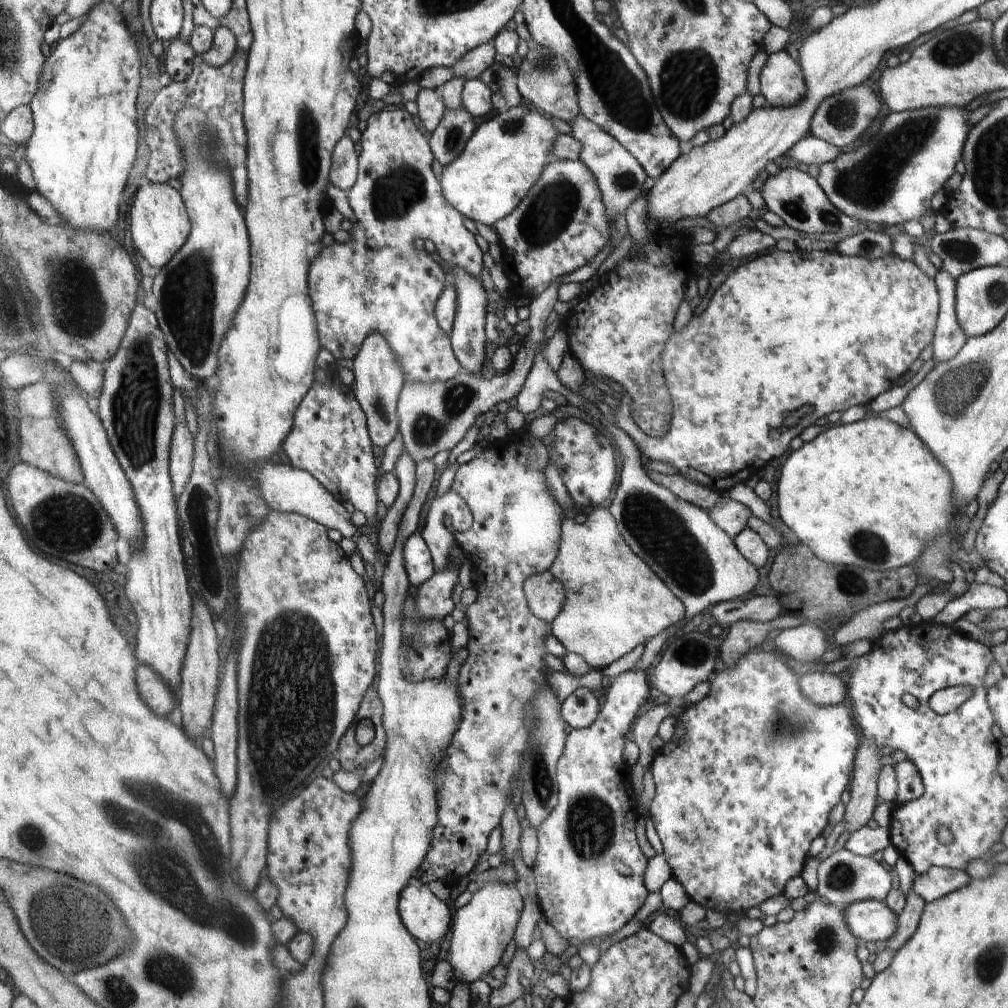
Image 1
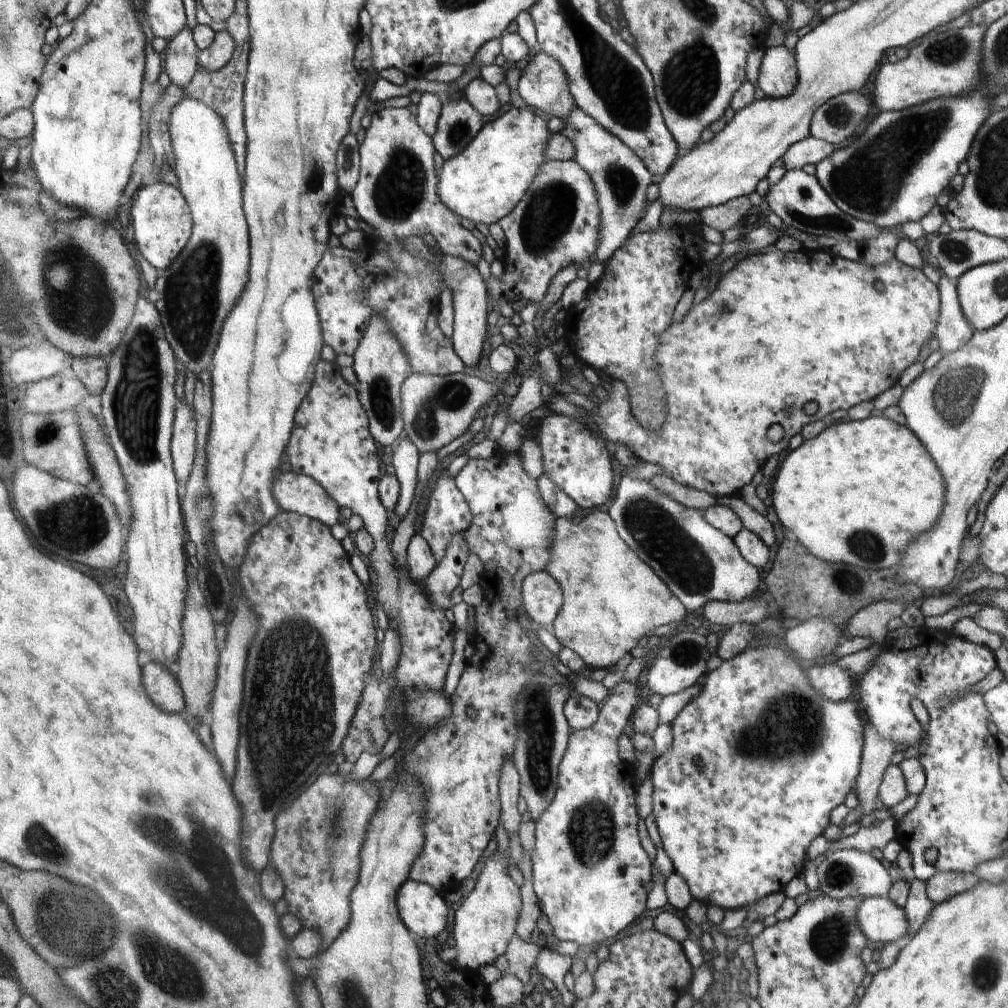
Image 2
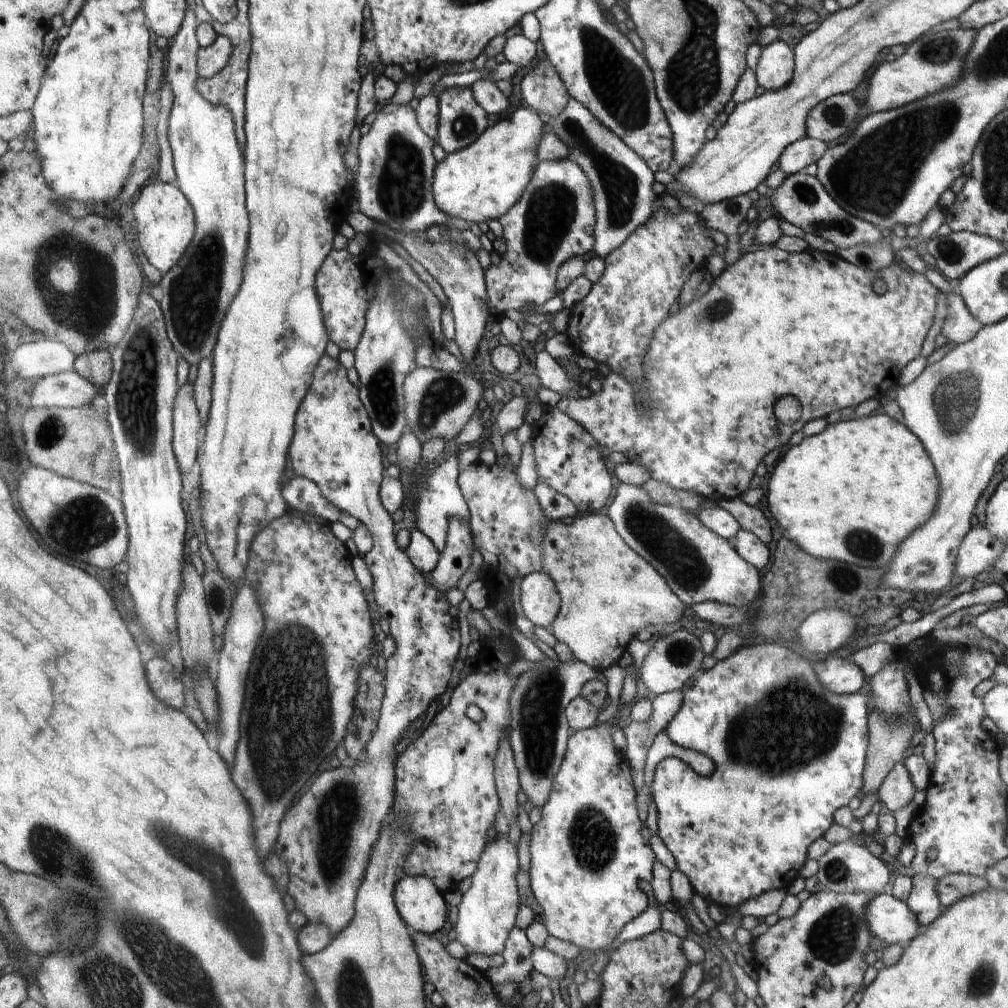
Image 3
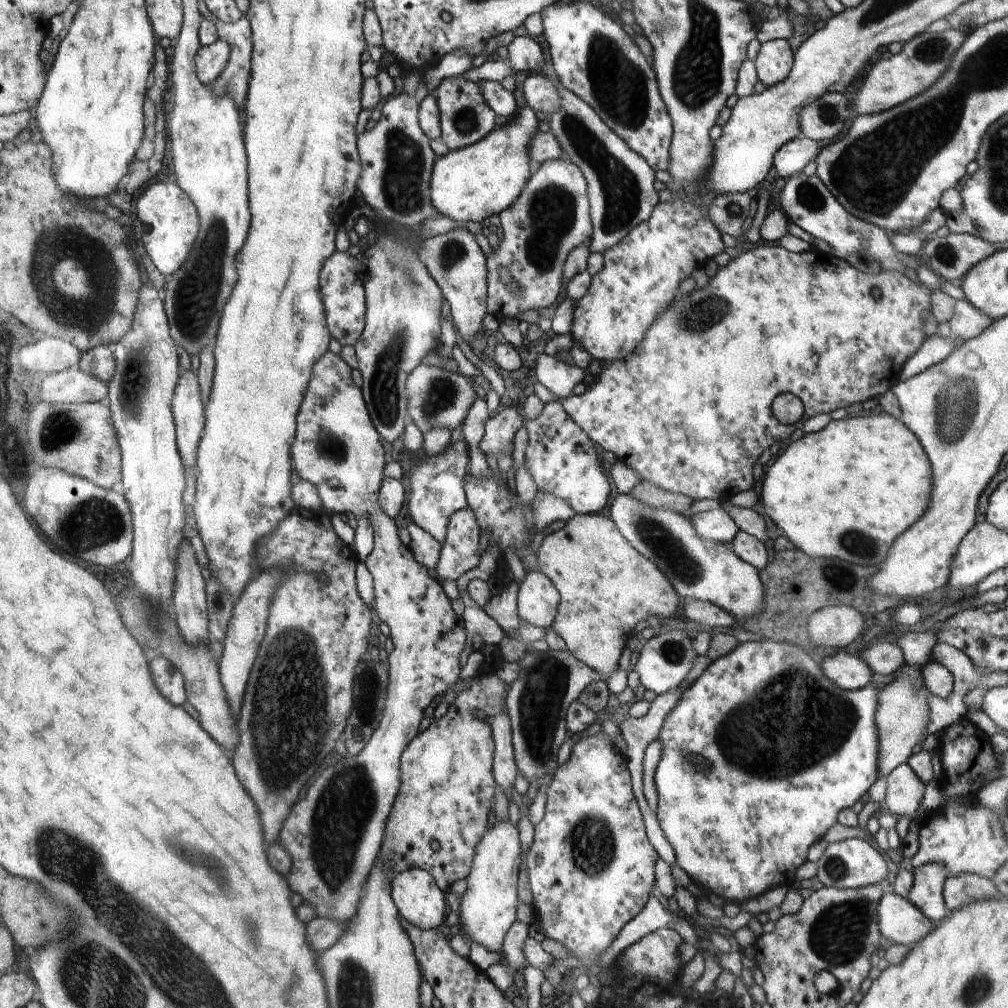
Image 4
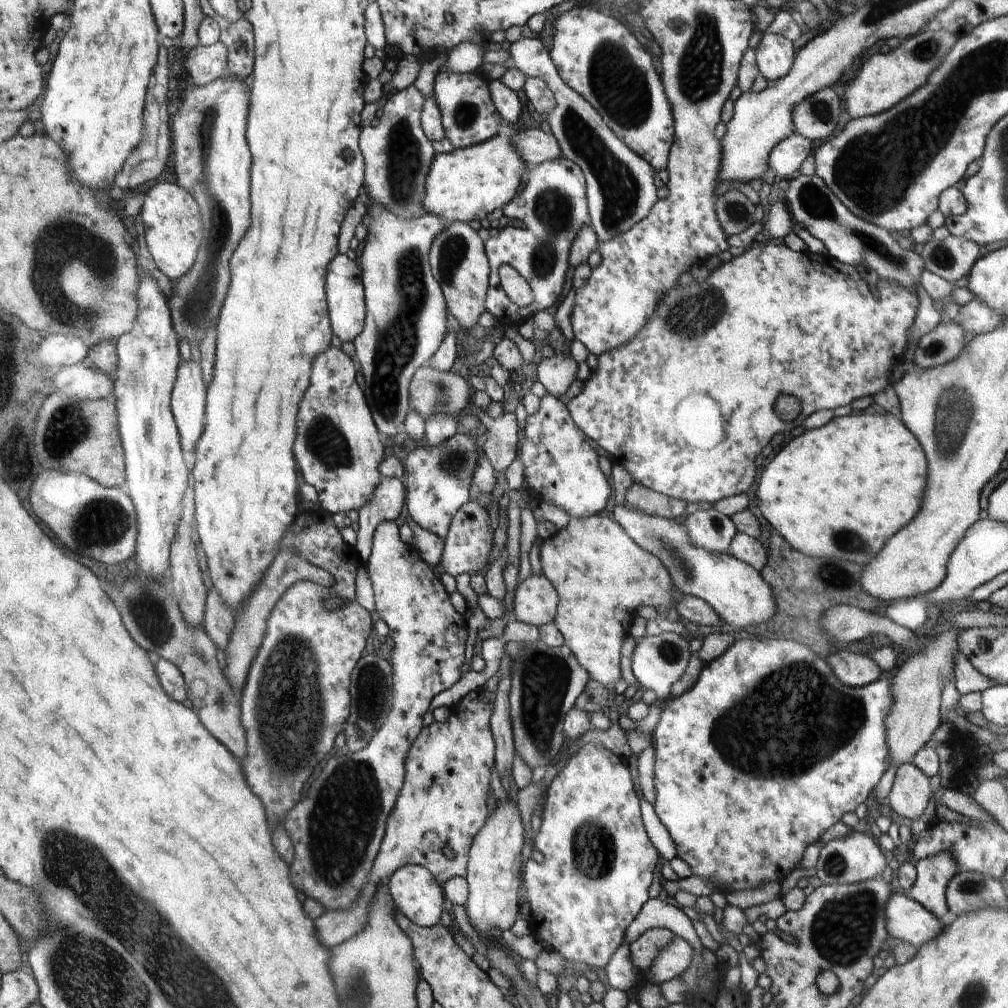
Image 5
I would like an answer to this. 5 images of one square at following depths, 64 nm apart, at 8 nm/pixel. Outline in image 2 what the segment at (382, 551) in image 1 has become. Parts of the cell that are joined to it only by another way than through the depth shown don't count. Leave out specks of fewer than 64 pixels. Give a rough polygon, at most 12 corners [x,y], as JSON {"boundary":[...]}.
{"boundary":[[408,438],[398,439],[392,468],[400,483],[394,513],[406,516],[418,484],[419,454]]}

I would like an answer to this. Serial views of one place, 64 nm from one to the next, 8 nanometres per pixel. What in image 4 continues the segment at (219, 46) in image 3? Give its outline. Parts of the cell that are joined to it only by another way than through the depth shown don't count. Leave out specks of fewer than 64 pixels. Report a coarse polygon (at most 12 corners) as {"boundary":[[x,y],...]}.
{"boundary":[[220,39],[202,46],[197,74],[216,82],[228,68],[232,46]]}

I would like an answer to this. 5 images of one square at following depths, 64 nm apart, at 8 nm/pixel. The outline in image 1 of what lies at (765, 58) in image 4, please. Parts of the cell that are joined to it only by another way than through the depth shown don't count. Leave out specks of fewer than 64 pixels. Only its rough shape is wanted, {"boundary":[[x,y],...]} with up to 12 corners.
{"boundary":[[786,50],[768,55],[760,73],[770,108],[796,106],[807,80]]}

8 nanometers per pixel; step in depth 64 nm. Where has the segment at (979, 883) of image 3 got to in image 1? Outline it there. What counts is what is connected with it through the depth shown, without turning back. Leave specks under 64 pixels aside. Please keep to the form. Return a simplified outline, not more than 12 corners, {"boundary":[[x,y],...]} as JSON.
{"boundary":[[962,870],[914,874],[911,888],[928,903],[970,884]]}

